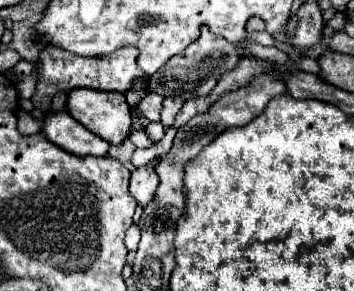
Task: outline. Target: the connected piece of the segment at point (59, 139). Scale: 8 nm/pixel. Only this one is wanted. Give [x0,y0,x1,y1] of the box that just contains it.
[41,110,109,156]

